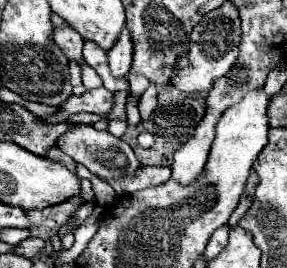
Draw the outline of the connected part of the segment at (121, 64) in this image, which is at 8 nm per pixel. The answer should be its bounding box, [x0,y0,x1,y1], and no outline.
[108,27,132,77]

